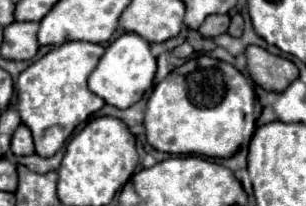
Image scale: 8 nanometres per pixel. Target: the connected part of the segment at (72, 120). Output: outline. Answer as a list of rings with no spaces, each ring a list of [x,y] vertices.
[[[67,41],[53,47],[39,61],[31,63],[17,79],[17,109],[23,123],[31,129],[35,139],[35,153],[41,157],[55,155],[71,137],[75,127],[97,113],[105,101],[87,89],[87,77],[97,67],[103,45],[87,41]]]

